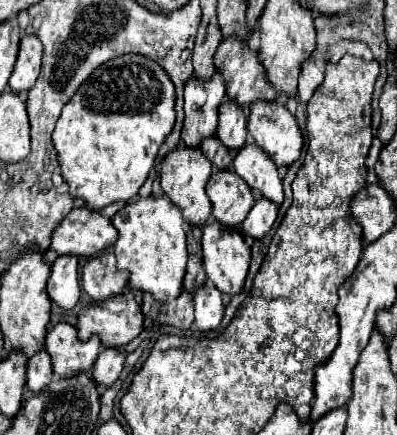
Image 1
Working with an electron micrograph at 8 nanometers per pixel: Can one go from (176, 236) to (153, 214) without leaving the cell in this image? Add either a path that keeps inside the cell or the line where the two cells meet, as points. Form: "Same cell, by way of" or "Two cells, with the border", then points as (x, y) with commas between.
Same cell, by way of (166, 222)

